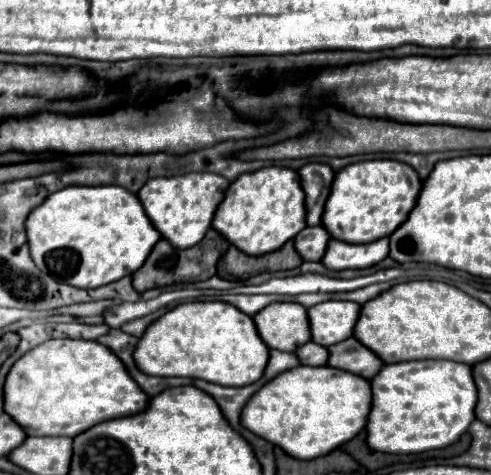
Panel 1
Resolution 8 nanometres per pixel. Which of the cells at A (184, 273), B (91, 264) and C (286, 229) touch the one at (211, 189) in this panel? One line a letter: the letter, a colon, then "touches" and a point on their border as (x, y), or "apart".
A: touches (190, 246)
B: touches (148, 216)
C: touches (219, 204)

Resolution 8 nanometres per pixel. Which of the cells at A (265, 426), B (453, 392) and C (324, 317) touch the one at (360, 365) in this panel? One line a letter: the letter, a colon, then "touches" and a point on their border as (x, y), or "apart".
A: touches (347, 371)
B: touches (376, 372)
C: touches (339, 341)

